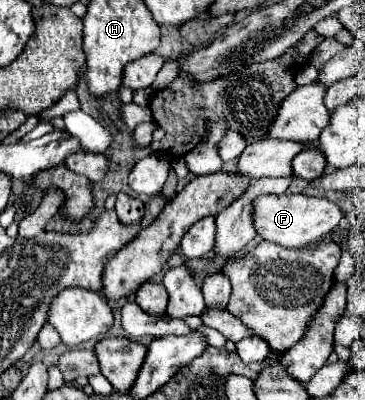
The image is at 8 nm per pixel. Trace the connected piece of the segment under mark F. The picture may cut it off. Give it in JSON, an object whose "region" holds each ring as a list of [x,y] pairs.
{"region":[[[261,195],[255,199],[255,229],[257,233],[271,243],[295,249],[303,247],[315,239],[321,239],[325,233],[337,229],[345,213],[343,209],[327,197],[309,197],[309,195]]]}

